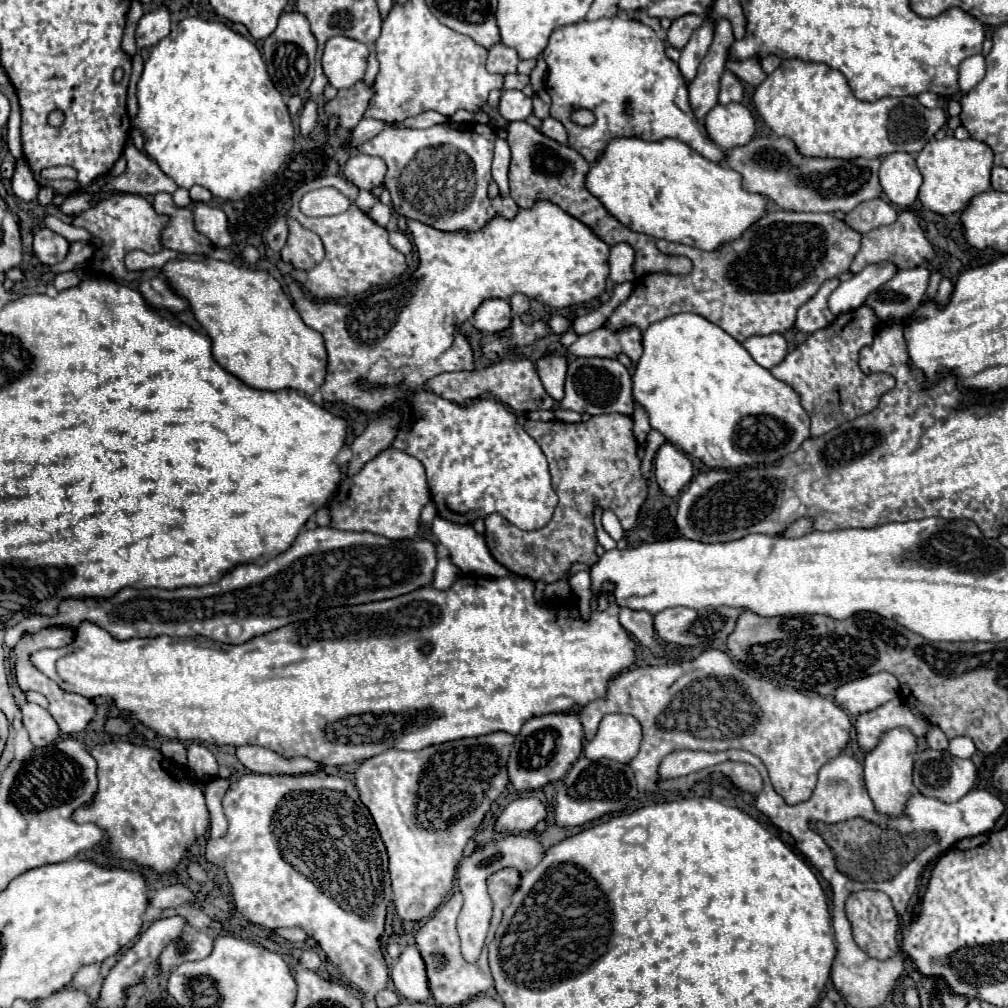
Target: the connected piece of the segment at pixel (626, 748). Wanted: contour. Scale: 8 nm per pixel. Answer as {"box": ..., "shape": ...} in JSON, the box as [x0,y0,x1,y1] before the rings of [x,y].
{"box":[584,713,640,763],"shape":[[[608,713],[602,717],[594,739],[586,741],[584,757],[630,763],[640,747],[640,723],[632,715]]]}

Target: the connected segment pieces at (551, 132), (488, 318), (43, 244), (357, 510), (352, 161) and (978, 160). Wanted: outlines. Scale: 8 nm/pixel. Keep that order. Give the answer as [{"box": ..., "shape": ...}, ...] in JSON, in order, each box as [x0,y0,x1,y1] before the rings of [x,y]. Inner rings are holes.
[{"box":[540,117,566,143],"shape":[[[546,117],[544,121],[542,121],[542,129],[540,129],[546,137],[550,137],[550,139],[554,139],[554,141],[558,141],[558,143],[566,143],[566,129],[562,127],[562,123],[560,121],[556,121],[556,119],[552,119],[552,117]]]},{"box":[474,299,512,333],"shape":[[[506,299],[484,301],[474,313],[474,327],[482,333],[500,333],[512,323],[512,309]]]},{"box":[34,227,70,265],"shape":[[[46,227],[38,229],[34,235],[34,255],[38,257],[40,263],[46,263],[46,265],[60,263],[66,257],[68,247],[70,247],[70,243],[62,235],[58,235]]]},{"box":[328,449,430,539],"shape":[[[384,449],[360,473],[346,477],[328,503],[330,527],[344,531],[370,531],[386,539],[414,539],[422,507],[430,501],[424,465],[398,449]]]},{"box":[344,153,386,189],"shape":[[[356,153],[348,159],[348,163],[344,167],[344,175],[358,189],[374,189],[384,181],[386,163],[380,157]]]},{"box":[916,137,994,215],"shape":[[[944,137],[944,139],[932,139],[916,157],[916,165],[924,177],[924,183],[920,187],[920,201],[926,209],[948,215],[958,213],[964,207],[968,207],[968,199],[974,199],[976,195],[990,189],[990,171],[992,171],[994,153],[986,143],[980,143],[978,139],[964,139],[958,141],[956,137]]]}]

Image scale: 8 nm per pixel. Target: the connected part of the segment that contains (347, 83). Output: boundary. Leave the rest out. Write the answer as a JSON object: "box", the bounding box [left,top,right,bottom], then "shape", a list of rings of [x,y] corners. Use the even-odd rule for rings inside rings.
{"box":[322,37,368,89],"shape":[[[350,37],[328,39],[322,53],[322,67],[332,87],[348,89],[364,77],[368,47]]]}

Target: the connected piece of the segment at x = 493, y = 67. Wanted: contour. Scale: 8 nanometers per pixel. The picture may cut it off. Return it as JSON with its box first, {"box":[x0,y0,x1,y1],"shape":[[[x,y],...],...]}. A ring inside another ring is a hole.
{"box":[486,43,520,75],"shape":[[[498,43],[494,47],[488,49],[488,59],[486,59],[486,69],[490,73],[500,73],[500,75],[506,75],[506,73],[516,73],[516,65],[518,65],[520,57],[514,49]]]}

